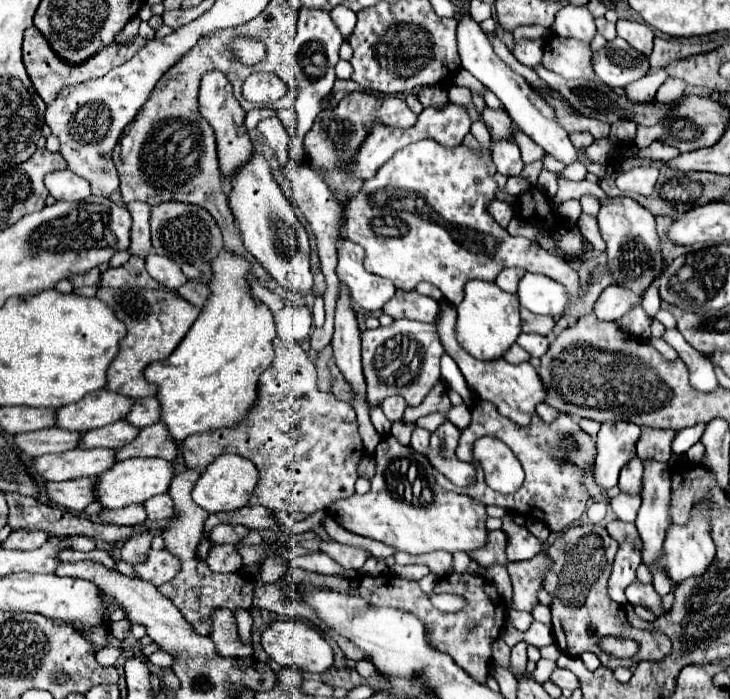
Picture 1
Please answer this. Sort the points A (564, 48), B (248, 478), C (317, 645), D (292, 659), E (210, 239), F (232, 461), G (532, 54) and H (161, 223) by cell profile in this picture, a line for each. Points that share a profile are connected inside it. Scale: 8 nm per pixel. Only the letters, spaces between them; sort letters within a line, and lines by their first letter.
A
B F
C D
E H
G

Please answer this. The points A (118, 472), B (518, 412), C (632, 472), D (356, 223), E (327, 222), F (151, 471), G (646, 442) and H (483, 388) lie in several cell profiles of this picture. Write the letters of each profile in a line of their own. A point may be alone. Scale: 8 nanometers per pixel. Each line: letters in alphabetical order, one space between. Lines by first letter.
A F
B H
C
D
E
G

